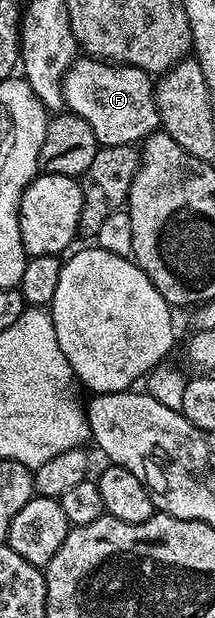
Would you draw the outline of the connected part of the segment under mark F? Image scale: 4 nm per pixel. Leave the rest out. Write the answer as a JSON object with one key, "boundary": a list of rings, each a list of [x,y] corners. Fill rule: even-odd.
{"boundary":[[[82,55],[73,61],[63,78],[65,108],[83,118],[95,133],[98,145],[136,145],[158,131],[161,119],[153,89],[155,80],[150,73],[130,64],[111,64]]]}

